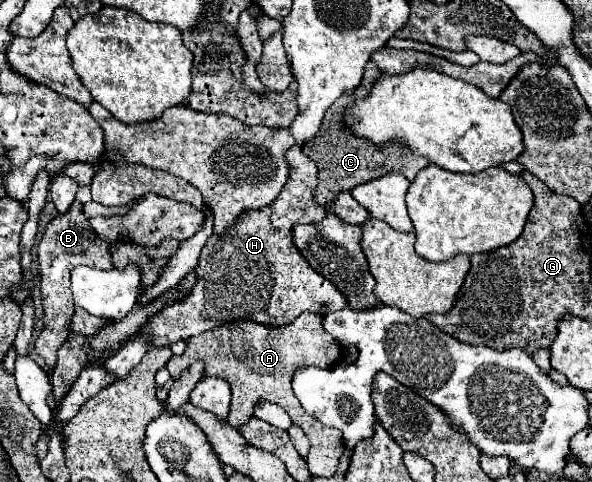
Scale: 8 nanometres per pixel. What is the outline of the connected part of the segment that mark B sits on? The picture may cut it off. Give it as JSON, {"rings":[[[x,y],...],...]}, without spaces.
{"rings":[[[73,202],[65,214],[59,214],[55,220],[47,224],[47,230],[39,242],[39,278],[41,278],[41,296],[43,296],[43,330],[35,340],[35,352],[41,356],[45,368],[53,370],[57,362],[57,350],[63,340],[69,336],[71,318],[75,312],[71,288],[69,288],[69,272],[83,264],[83,266],[97,266],[101,270],[111,270],[113,258],[109,246],[93,232],[89,220],[83,216],[81,202]]]}

